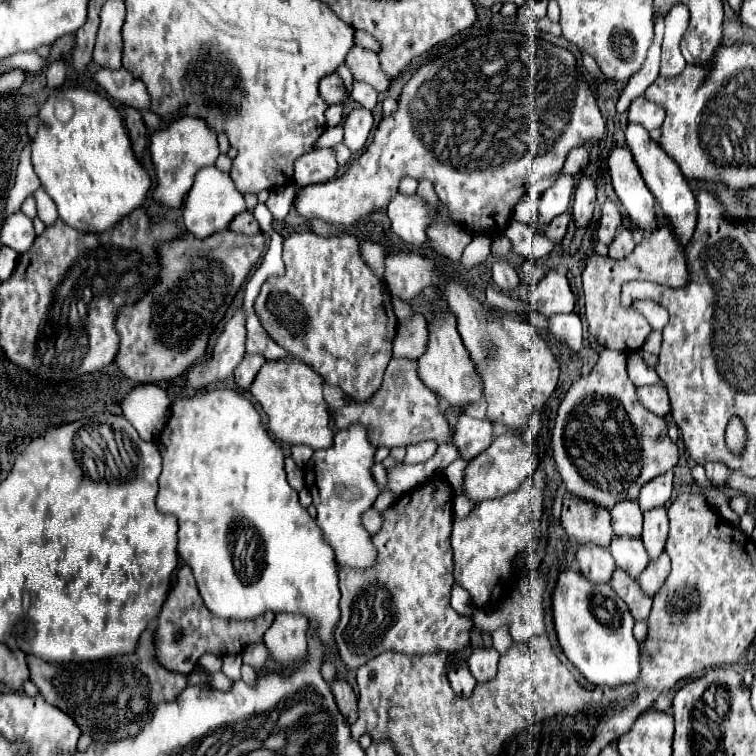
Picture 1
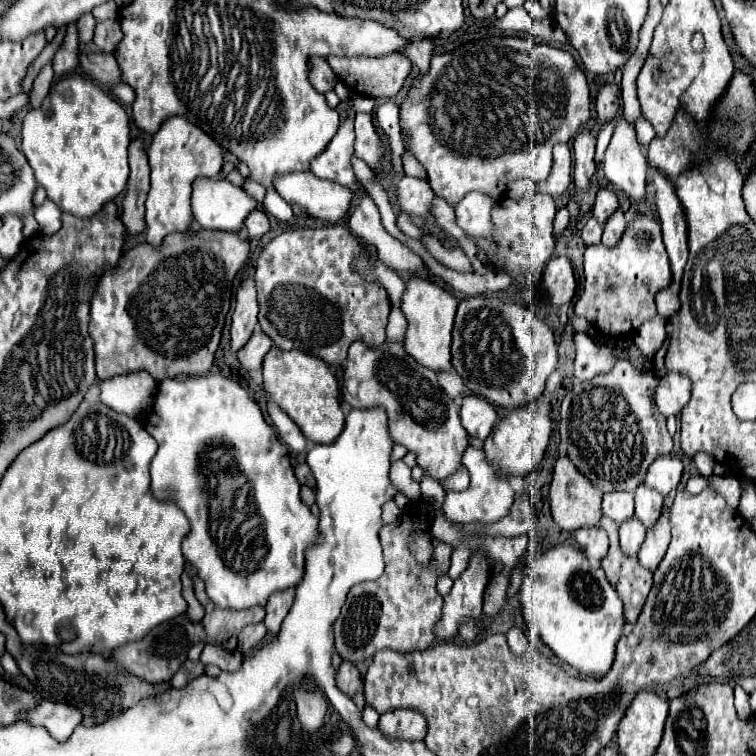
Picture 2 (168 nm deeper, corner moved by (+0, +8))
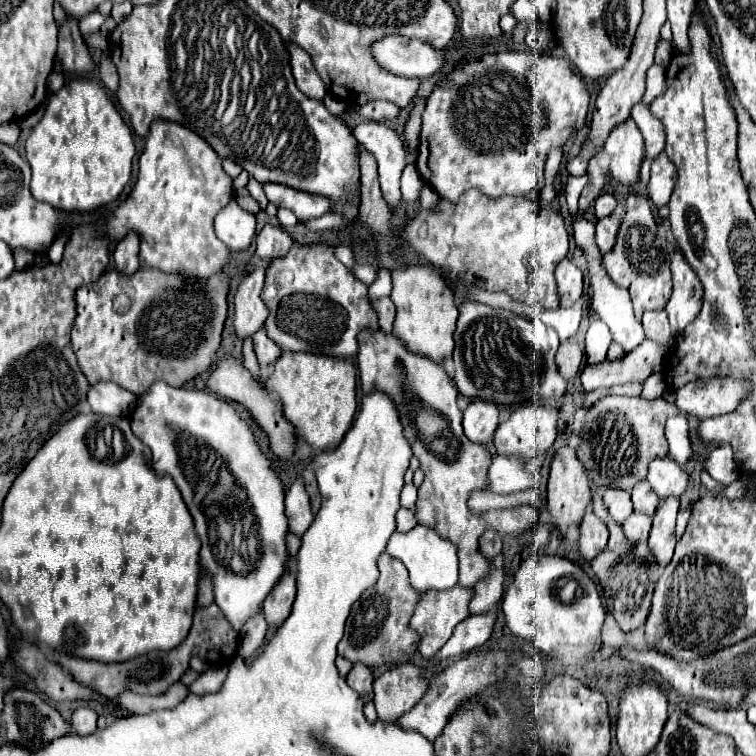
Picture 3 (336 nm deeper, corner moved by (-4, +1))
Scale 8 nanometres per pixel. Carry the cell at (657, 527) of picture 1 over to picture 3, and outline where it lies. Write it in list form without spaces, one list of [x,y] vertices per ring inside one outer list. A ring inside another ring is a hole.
[[[647,480],[639,482],[633,492],[631,492],[631,498],[633,498],[633,508],[637,514],[647,514],[647,516],[653,516],[657,512],[657,506],[661,502],[661,498],[657,494],[653,494],[653,488],[649,486]]]

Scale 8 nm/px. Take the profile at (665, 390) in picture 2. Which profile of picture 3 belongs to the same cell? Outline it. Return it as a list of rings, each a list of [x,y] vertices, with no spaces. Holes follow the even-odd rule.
[[[733,378],[693,380],[675,390],[675,406],[685,416],[709,418],[727,414],[745,398],[749,384]]]

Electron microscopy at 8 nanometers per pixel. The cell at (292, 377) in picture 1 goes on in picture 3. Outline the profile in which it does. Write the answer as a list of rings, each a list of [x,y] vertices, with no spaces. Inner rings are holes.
[[[283,352],[267,378],[267,390],[281,402],[285,418],[313,452],[337,448],[353,424],[357,370],[351,362],[305,352]]]

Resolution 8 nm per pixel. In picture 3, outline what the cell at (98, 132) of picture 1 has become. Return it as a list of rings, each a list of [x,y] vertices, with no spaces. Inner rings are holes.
[[[77,78],[67,82],[59,92],[49,94],[45,114],[39,120],[39,124],[31,130],[25,142],[25,150],[27,150],[27,162],[31,164],[33,170],[31,194],[39,202],[47,202],[57,210],[67,210],[67,212],[99,210],[101,206],[113,202],[131,180],[133,156],[135,156],[131,128],[123,122],[113,102],[107,98],[105,90],[95,80]]]

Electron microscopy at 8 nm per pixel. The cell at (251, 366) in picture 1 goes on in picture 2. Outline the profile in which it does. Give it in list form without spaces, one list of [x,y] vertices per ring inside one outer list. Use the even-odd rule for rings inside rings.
[[[255,331],[251,335],[251,339],[245,343],[245,347],[241,347],[237,351],[237,359],[239,363],[247,369],[247,371],[257,371],[261,369],[261,363],[263,363],[263,357],[267,355],[267,351],[271,349],[271,339],[263,333],[263,331]]]

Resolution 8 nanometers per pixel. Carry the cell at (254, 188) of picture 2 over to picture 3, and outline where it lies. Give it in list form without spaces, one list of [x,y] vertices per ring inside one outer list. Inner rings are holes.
[[[237,193],[235,194],[234,198],[238,202],[238,204],[241,206],[241,208],[253,213],[254,215],[258,214],[261,210],[259,203],[249,196],[241,196]]]

